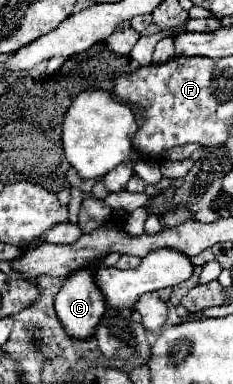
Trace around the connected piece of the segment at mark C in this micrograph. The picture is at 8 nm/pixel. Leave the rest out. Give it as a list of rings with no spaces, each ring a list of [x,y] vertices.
[[[101,264],[85,266],[83,270],[69,274],[55,296],[55,312],[65,328],[75,338],[89,338],[95,332],[101,316],[105,314],[105,298],[95,284],[95,270]]]

